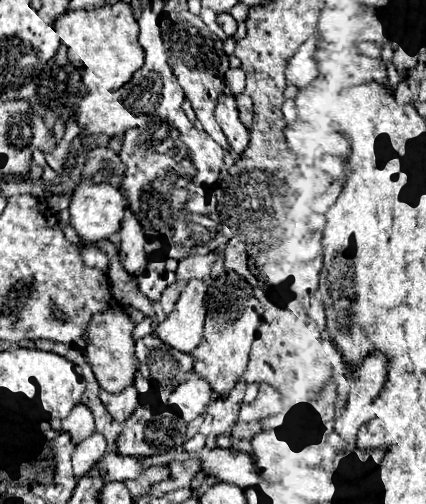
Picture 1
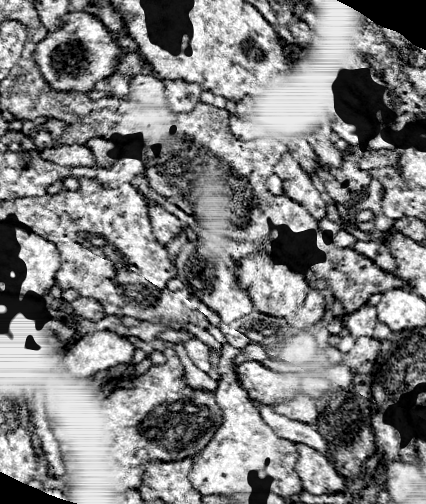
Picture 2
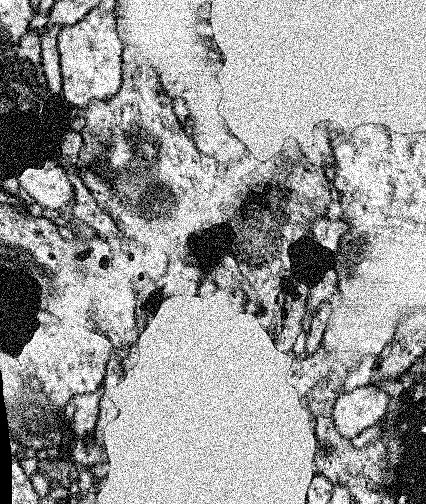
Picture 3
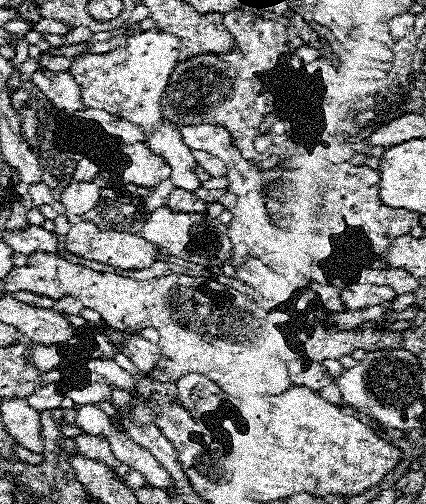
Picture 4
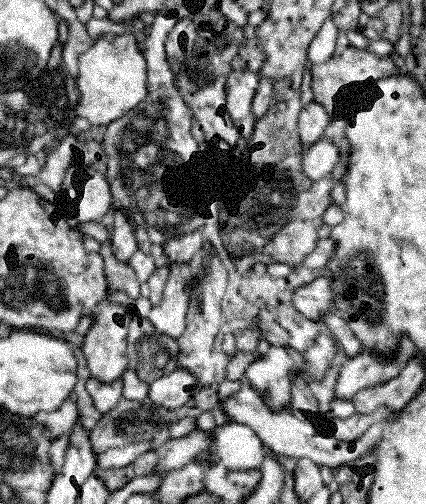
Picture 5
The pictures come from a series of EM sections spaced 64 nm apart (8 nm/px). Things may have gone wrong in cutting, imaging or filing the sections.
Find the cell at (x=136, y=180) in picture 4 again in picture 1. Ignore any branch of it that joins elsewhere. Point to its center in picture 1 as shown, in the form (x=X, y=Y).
(x=111, y=355)

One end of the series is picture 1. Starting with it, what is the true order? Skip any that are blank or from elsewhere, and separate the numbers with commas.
1, 5, 3, 2, 4

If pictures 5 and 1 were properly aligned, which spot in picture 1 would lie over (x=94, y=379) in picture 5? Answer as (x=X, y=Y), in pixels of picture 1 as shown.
(x=106, y=391)

